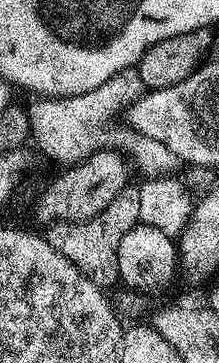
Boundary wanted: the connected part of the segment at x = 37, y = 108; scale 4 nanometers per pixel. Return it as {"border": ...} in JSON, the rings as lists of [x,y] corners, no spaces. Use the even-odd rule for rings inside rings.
{"border":[[[130,68],[111,76],[111,80],[99,84],[99,88],[91,88],[91,92],[83,92],[70,98],[42,97],[34,106],[28,107],[32,145],[37,145],[55,162],[76,164],[88,158],[94,150],[106,145],[104,124],[117,110],[119,112],[127,108],[142,93],[141,77],[136,69]]]}

